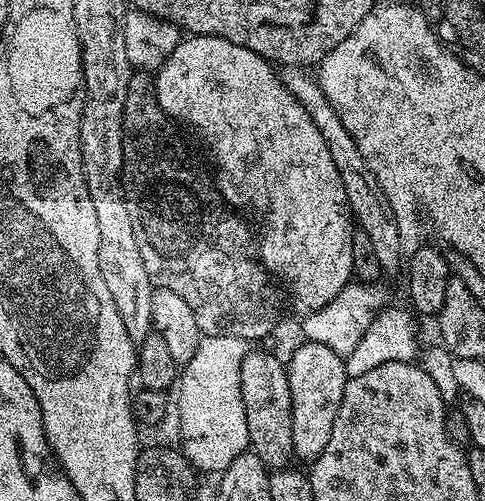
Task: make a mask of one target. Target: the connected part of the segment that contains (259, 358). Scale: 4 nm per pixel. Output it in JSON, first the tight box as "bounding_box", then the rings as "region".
{"bounding_box":[239,351,294,469],"region":[[[246,351],[239,370],[239,382],[243,394],[243,414],[247,414],[249,448],[263,461],[266,469],[284,469],[294,459],[291,442],[291,382],[286,361],[276,360],[269,352]]]}

